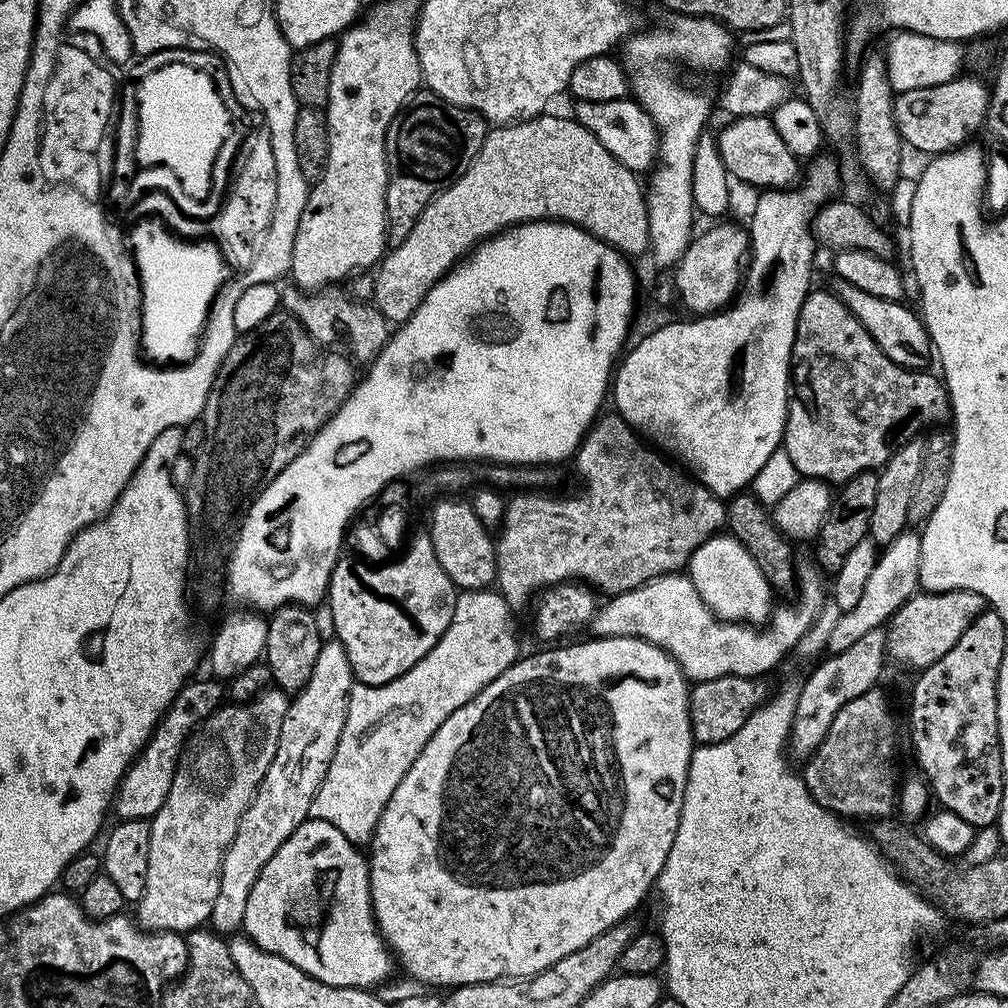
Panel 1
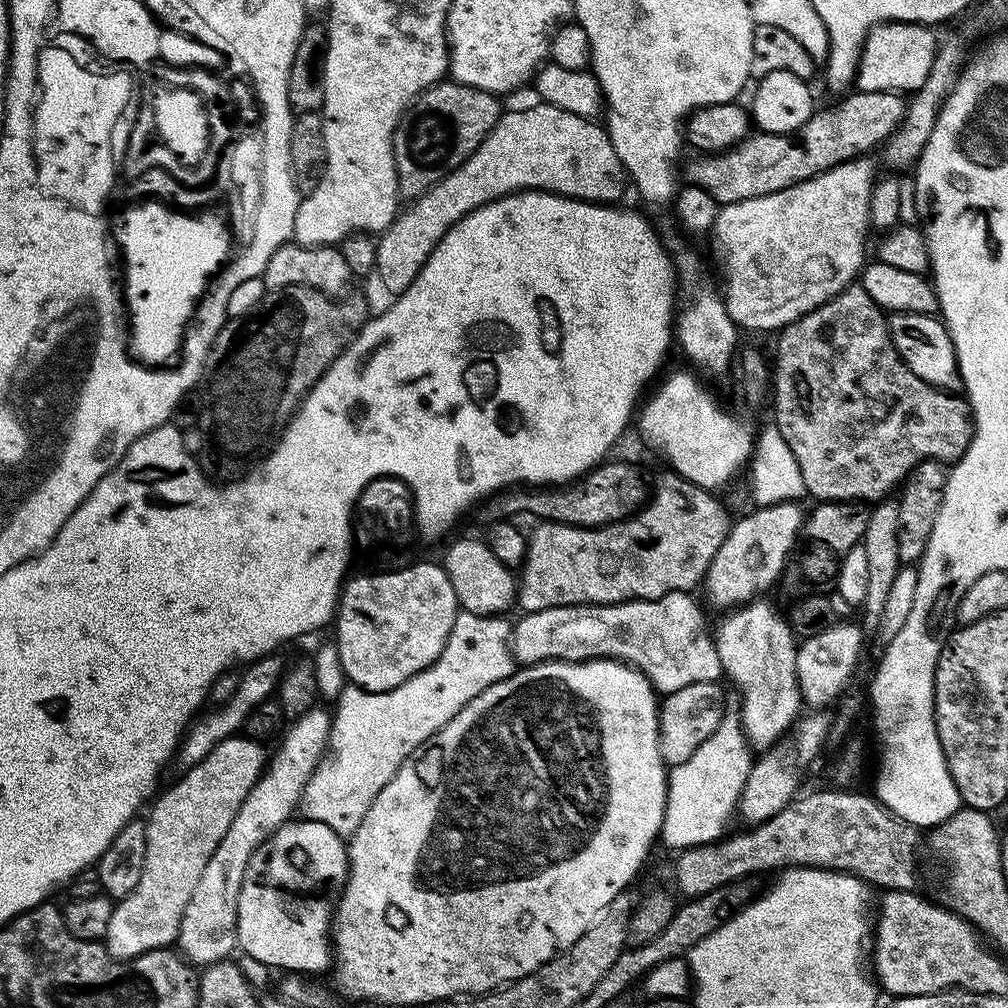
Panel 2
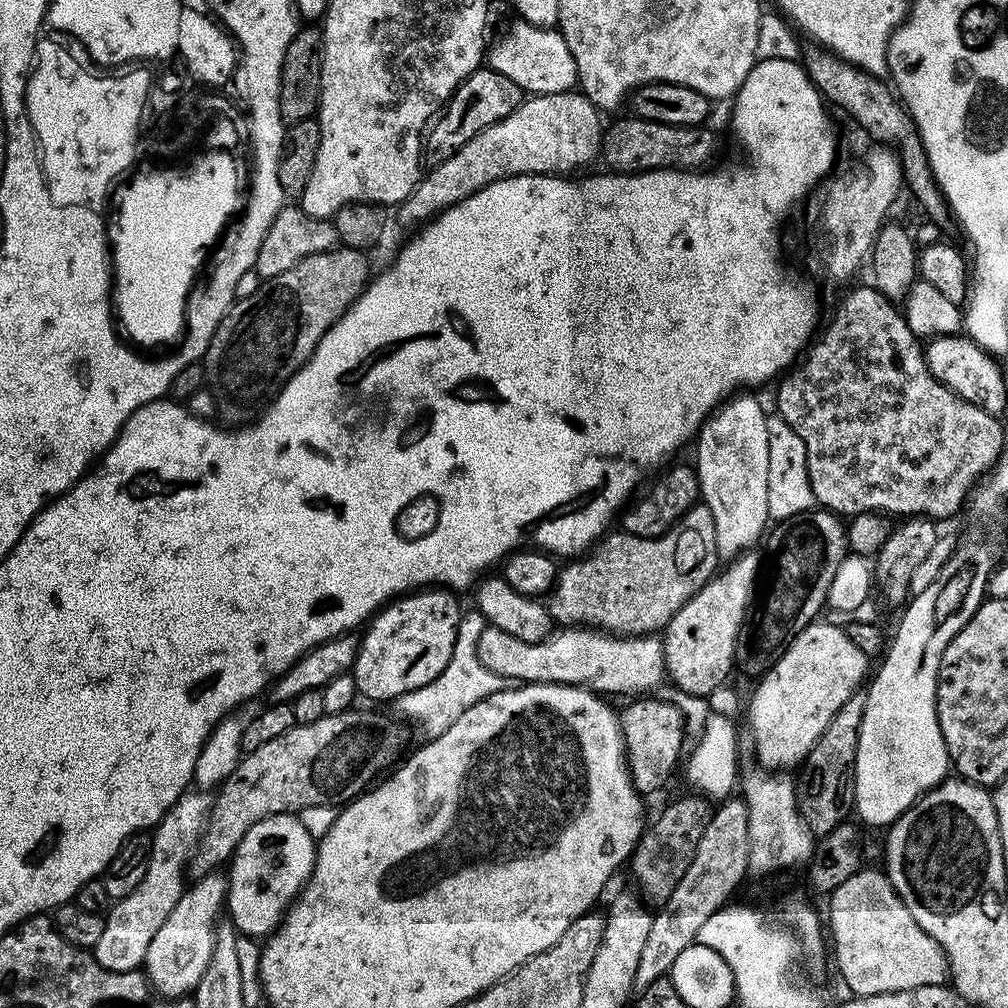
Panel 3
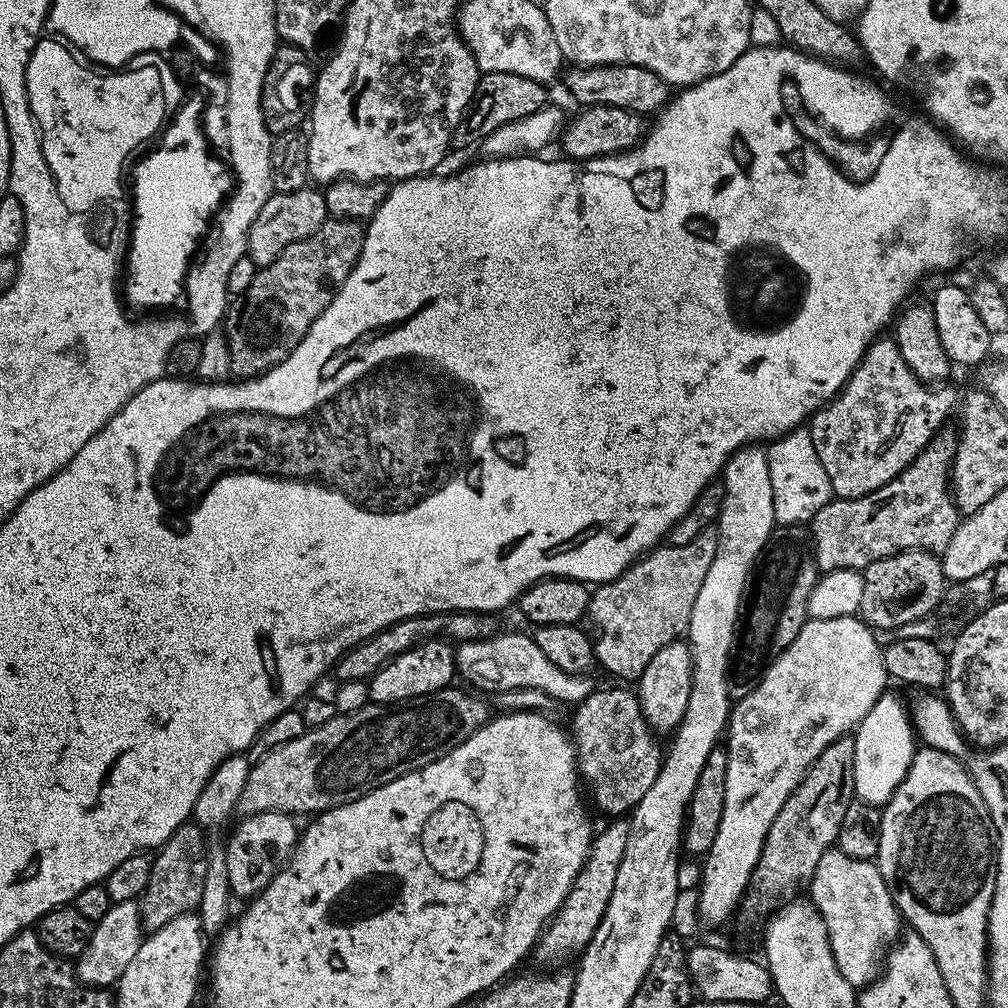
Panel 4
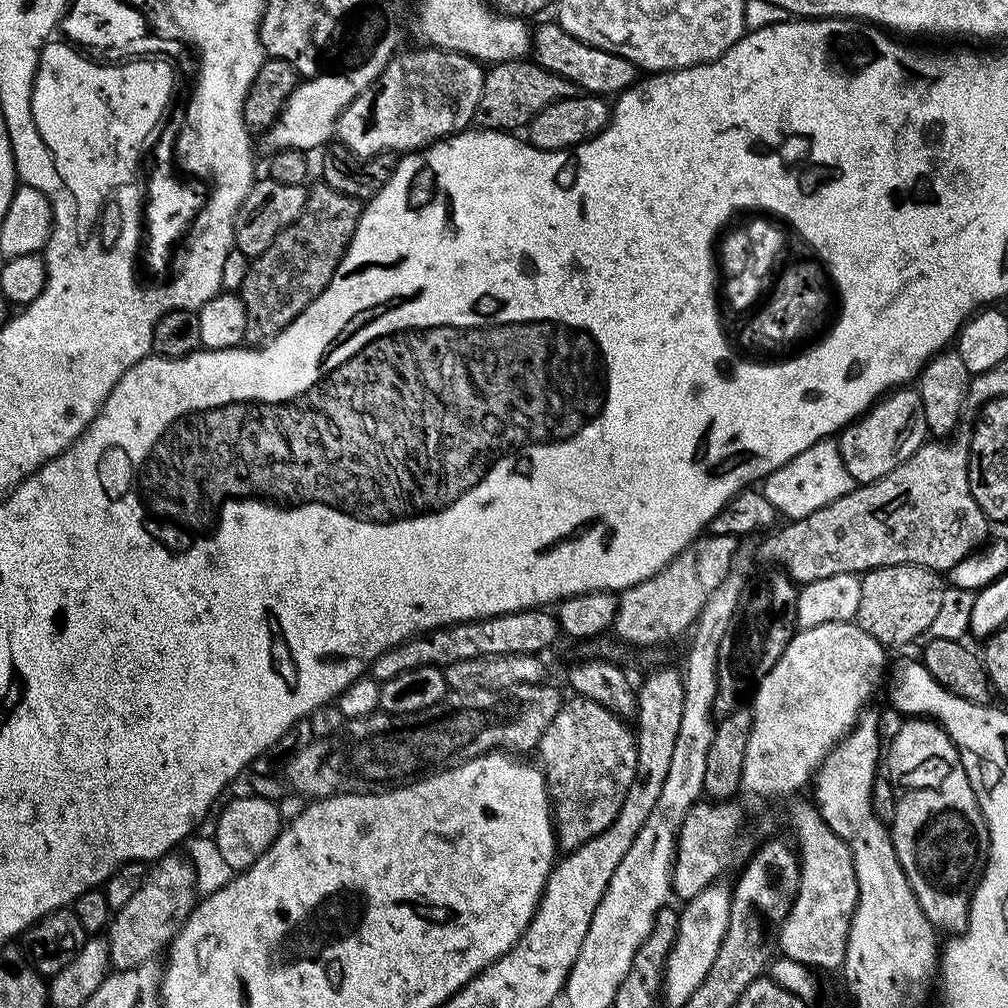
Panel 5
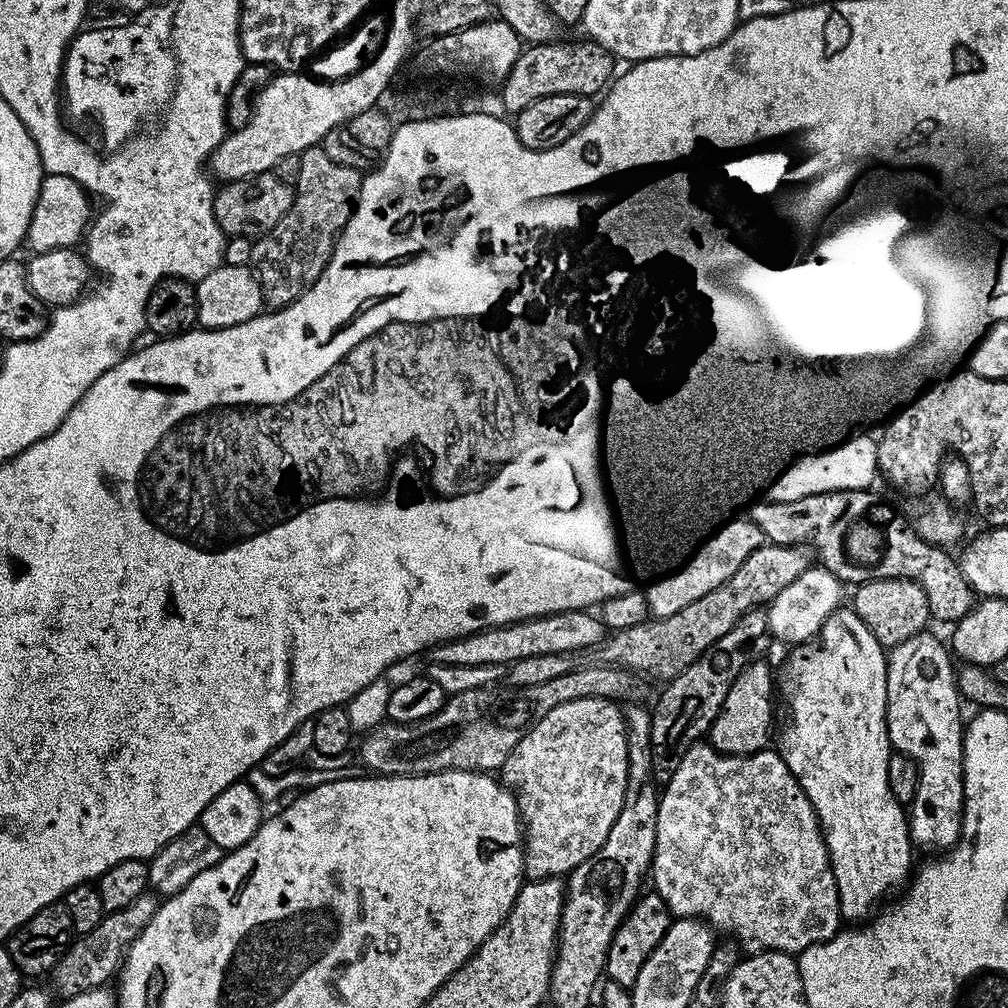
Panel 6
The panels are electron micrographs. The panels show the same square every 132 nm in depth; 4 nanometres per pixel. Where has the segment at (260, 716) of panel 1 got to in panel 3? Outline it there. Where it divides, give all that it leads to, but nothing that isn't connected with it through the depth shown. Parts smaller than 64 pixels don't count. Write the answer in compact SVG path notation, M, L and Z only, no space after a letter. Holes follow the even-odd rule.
M189 790L156 825L151 833L150 866L146 866L146 875L130 895L115 901L104 916L102 938L98 938L94 955L106 970L134 972L143 965L154 934L158 934L162 922L170 918L170 910L178 906L180 895L186 891L186 869L196 851L200 833L208 823L212 802L213 797L207 791Z

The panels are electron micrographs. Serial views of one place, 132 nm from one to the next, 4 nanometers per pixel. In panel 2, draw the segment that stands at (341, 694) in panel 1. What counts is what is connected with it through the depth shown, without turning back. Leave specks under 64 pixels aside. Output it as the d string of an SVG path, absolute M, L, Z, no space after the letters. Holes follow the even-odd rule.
M314 707L302 714L302 718L287 725L283 733L284 741L277 746L273 756L271 753L256 785L250 794L246 794L238 814L234 814L234 822L230 822L230 830L226 830L222 842L218 842L218 850L210 854L210 862L206 862L206 870L202 870L202 878L198 878L194 894L190 894L190 902L186 902L186 914L182 914L180 923L178 951L189 964L217 964L220 960L229 959L232 951L237 951L238 894L242 890L246 866L254 850L262 846L267 836L274 835L283 824L293 819L300 806L302 790L325 755L328 733L332 730L332 716L324 713L322 708Z

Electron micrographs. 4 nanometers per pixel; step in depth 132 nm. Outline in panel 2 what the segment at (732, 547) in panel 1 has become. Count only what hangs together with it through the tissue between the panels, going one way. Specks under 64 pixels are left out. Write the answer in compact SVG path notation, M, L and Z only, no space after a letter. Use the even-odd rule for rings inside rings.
M764 598L737 607L725 616L728 617L714 628L720 666L723 675L729 676L740 691L738 715L745 738L753 749L767 750L785 738L802 712L800 681L796 679L798 640L787 619L781 613L779 616Z

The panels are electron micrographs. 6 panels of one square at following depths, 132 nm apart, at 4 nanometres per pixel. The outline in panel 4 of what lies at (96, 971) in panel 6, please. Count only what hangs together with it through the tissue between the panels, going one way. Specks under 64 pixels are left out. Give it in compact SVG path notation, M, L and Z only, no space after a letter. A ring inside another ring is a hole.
M191 823L183 824L178 830L174 830L171 838L165 844L161 844L155 853L150 882L138 901L140 922L148 932L156 932L162 926L166 926L166 922L187 912L197 911L202 899L202 886L205 885L203 874L206 873L206 866L203 862L198 862L196 834L198 835L197 829Z

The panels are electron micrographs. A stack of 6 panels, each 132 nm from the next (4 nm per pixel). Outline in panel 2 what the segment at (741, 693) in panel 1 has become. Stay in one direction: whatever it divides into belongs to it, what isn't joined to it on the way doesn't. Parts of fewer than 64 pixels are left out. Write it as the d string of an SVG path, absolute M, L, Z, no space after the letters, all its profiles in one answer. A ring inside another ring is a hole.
M694 682L690 686L682 686L682 690L667 693L659 701L660 714L660 753L665 765L671 766L686 762L714 730L718 730L718 722L722 722L726 705L724 692L716 682Z

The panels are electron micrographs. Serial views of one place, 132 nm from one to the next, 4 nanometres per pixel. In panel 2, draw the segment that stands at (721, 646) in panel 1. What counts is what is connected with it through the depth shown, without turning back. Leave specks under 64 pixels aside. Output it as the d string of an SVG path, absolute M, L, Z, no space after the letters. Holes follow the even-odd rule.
M671 592L657 600L627 600L624 604L575 604L574 606L558 606L547 608L537 612L524 612L520 621L512 624L512 657L516 659L517 665L527 666L529 664L543 664L546 660L619 660L631 664L637 668L645 678L652 683L657 693L667 694L674 690L682 690L682 686L690 686L694 682L716 682L721 679L722 669L715 639L710 635L710 628L704 625L704 616L700 613L698 605L692 601L693 597L686 592Z

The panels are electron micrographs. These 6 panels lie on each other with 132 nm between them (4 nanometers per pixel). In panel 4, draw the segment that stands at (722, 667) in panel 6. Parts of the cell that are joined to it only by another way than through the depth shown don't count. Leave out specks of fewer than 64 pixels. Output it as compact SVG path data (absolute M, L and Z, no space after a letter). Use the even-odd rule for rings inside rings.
M799 524L772 529L771 542L760 551L752 572L742 590L742 619L736 625L734 642L728 659L728 698L738 702L760 685L763 676L785 648L798 638L802 626L809 620L810 590L818 579L816 555L808 543L810 532Z

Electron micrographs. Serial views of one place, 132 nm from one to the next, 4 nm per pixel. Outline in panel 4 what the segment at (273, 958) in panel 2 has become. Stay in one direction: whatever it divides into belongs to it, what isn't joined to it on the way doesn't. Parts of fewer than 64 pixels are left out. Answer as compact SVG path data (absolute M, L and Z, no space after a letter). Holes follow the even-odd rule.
M263 812L244 816L241 824L227 837L226 865L231 895L251 898L260 893L275 878L276 873L288 863L298 839L298 827L287 812Z

